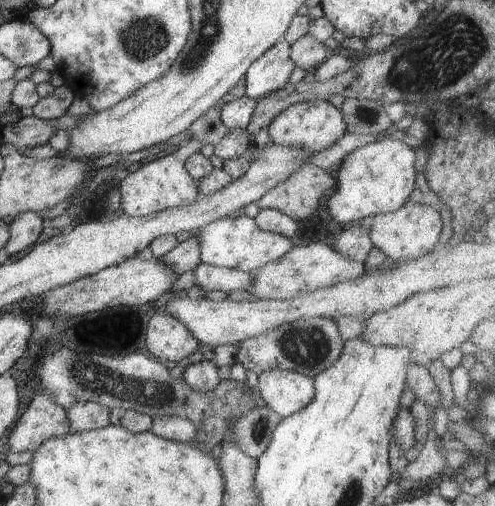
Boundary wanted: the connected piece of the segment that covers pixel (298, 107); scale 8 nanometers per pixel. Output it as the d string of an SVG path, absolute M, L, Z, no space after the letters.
M306 101L293 104L283 110L268 125L272 142L309 150L311 153L331 147L347 132L347 124L341 110L329 101Z

